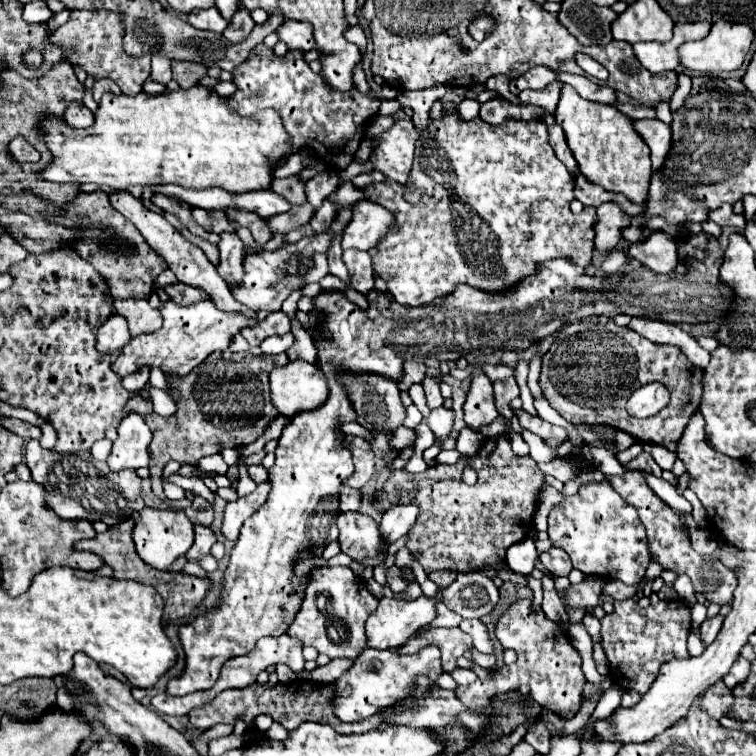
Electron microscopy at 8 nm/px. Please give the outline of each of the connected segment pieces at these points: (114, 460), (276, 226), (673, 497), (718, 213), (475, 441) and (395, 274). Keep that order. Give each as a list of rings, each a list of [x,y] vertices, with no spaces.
[[[130,411],[118,425],[118,439],[114,441],[112,453],[108,457],[108,467],[112,471],[120,471],[126,467],[130,469],[148,467],[150,439],[152,439],[152,433],[144,417],[136,411]]]
[[[306,203],[306,205],[300,205],[300,207],[292,207],[290,211],[286,211],[286,213],[282,213],[282,215],[274,215],[274,217],[264,219],[264,221],[266,221],[266,225],[268,225],[270,231],[272,231],[272,237],[274,237],[276,233],[280,233],[280,235],[284,237],[284,235],[290,233],[292,229],[298,229],[298,227],[302,227],[304,223],[308,223],[312,215],[314,215],[314,207],[312,207],[310,203]]]
[[[638,471],[654,493],[669,507],[680,512],[691,513],[692,505],[685,497],[679,495],[676,489],[663,478],[655,477],[646,471]]]
[[[722,205],[722,207],[714,209],[714,211],[710,211],[708,219],[714,221],[716,225],[720,225],[720,227],[734,227],[734,229],[738,229],[738,231],[742,231],[744,225],[746,225],[746,223],[744,223],[744,217],[742,217],[742,215],[736,215],[736,213],[732,211],[732,205]]]
[[[468,427],[462,429],[456,437],[456,451],[460,451],[462,455],[474,455],[480,445],[482,445],[482,435],[476,431],[470,431]]]
[[[446,107],[444,109],[444,119],[442,121],[430,121],[428,129],[422,131],[418,141],[416,141],[416,157],[414,157],[410,181],[406,185],[400,185],[400,183],[394,183],[392,179],[384,179],[382,183],[368,185],[364,191],[366,191],[366,197],[370,197],[370,201],[376,201],[382,207],[386,207],[396,219],[390,233],[378,243],[380,253],[372,261],[374,261],[374,271],[388,283],[388,291],[402,305],[428,305],[434,299],[452,293],[458,283],[470,283],[472,287],[478,287],[482,291],[502,291],[502,289],[518,283],[518,279],[522,279],[526,275],[532,275],[536,271],[536,265],[546,261],[546,259],[570,257],[580,267],[588,267],[592,263],[592,249],[594,249],[593,223],[596,208],[584,207],[582,212],[578,214],[570,211],[570,203],[574,201],[574,175],[568,173],[564,163],[556,159],[554,149],[548,143],[548,127],[542,121],[530,121],[530,123],[508,121],[500,127],[488,125],[482,119],[462,123],[456,115],[456,109]]]

